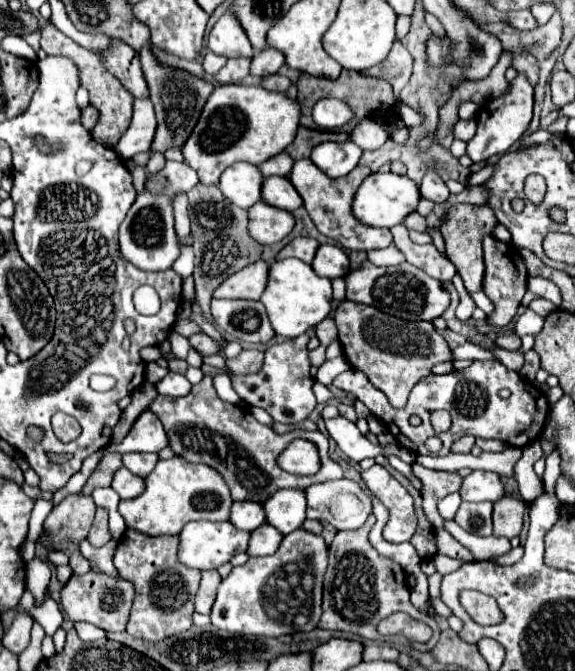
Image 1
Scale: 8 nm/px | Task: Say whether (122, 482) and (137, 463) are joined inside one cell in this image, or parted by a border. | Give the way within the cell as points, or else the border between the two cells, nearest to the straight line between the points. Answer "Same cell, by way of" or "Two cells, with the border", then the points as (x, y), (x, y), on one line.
Two cells, with the border (123, 467), (128, 468), (133, 474), (136, 474), (137, 476), (140, 476), (144, 479)

